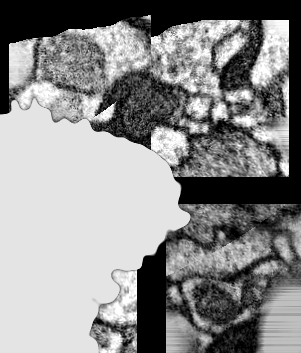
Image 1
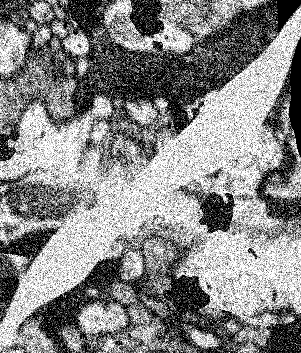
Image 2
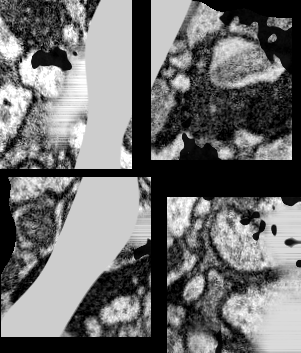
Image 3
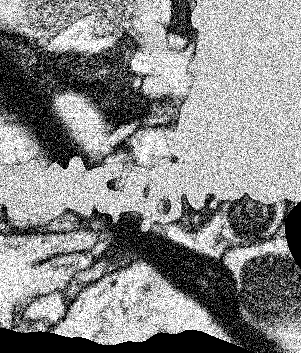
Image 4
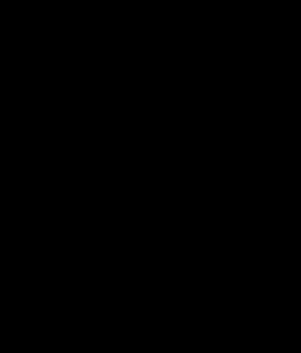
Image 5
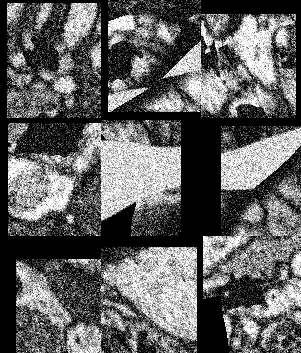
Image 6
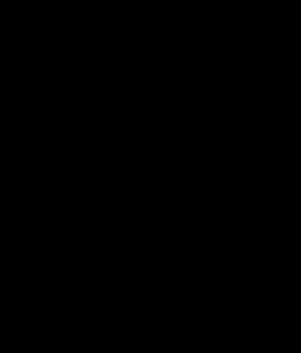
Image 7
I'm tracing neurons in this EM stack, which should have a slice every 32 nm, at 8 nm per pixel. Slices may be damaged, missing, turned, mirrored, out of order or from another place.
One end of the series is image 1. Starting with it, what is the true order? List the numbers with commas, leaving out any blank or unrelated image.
1, 3, 6, 2, 4

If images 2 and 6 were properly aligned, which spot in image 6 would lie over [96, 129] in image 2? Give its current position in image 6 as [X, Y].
[114, 36]

